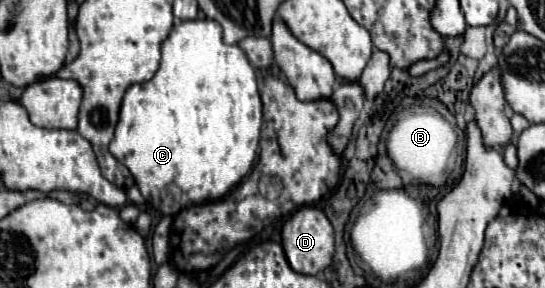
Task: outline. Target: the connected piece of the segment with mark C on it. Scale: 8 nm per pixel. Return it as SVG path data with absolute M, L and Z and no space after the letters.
M213 19L179 21L161 43L161 65L155 77L127 89L109 151L133 173L143 197L163 213L163 209L175 203L169 199L169 189L175 187L181 189L181 199L191 203L215 201L229 193L253 167L261 123L263 111L257 77L241 47L225 45L223 29Z

